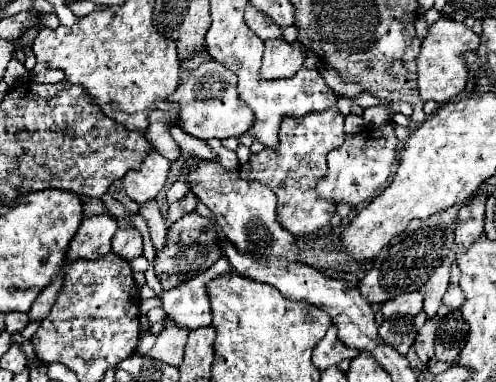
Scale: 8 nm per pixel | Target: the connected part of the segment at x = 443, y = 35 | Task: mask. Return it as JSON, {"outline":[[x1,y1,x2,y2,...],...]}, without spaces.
{"outline":[[441,18,435,22,421,46,421,54,417,58,417,74,419,74,419,94,423,100,435,100,437,104,451,102,457,94,463,92,467,84,467,64,465,54,477,50,479,36,469,30,463,22,453,22,449,18]]}

